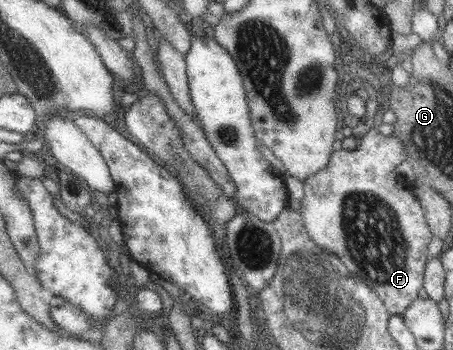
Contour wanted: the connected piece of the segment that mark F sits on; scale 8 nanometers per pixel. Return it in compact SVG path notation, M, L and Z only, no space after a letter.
M371 128L358 140L358 148L333 151L327 165L302 182L304 194L298 211L311 242L337 255L353 275L374 289L390 315L401 315L422 290L427 244L432 238L424 209L411 190L412 181L395 172L397 165L406 158L401 141L380 135Z

